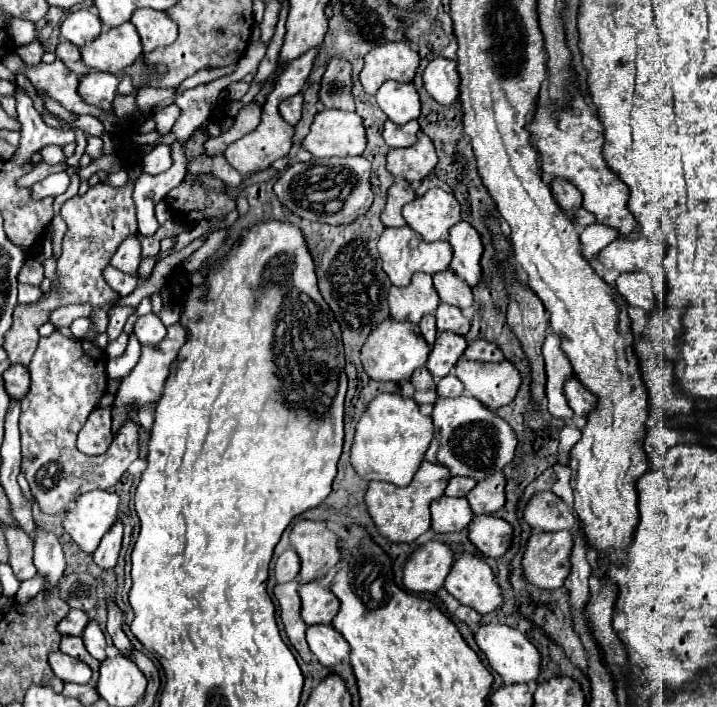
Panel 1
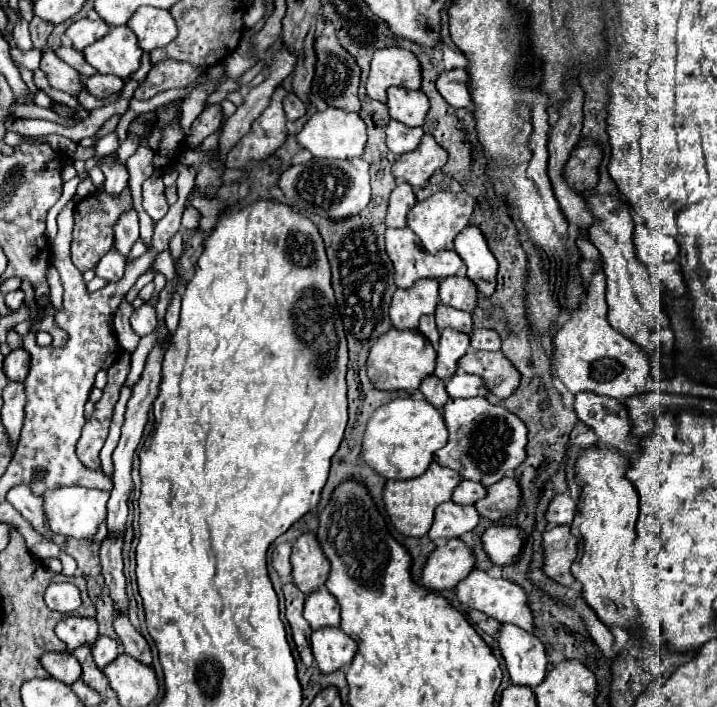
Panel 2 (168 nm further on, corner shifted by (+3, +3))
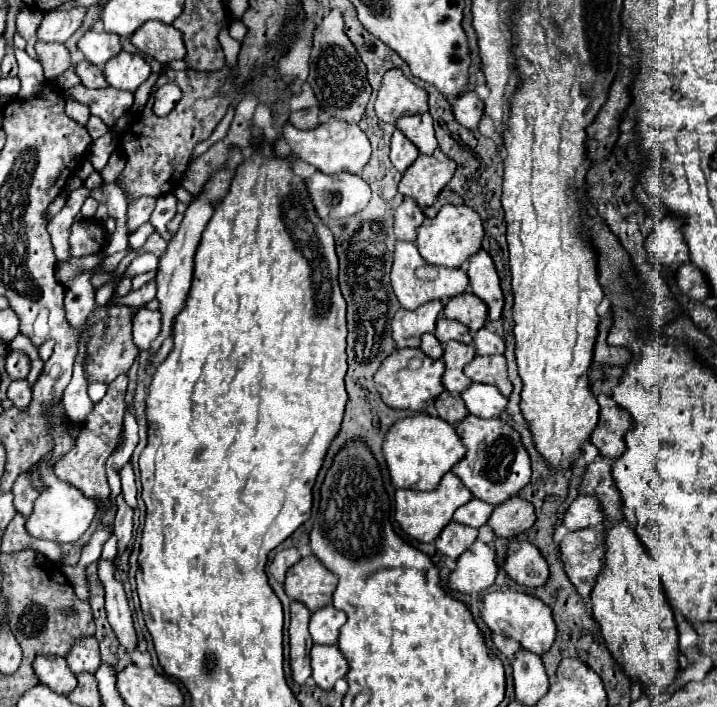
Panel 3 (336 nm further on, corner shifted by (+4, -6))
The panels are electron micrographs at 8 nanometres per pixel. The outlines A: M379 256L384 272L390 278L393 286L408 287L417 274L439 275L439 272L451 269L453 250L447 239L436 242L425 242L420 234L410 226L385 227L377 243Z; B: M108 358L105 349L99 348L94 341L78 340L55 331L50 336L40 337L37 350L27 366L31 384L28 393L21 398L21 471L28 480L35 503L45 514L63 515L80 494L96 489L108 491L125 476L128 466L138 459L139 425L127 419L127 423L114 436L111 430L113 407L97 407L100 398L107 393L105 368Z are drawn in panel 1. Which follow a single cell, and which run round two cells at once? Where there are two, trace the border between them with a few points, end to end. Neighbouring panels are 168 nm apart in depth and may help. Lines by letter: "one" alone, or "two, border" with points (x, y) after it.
A: one
B: two, border (97, 407), (79, 429), (76, 446), (87, 455), (99, 455), (105, 452), (114, 436)

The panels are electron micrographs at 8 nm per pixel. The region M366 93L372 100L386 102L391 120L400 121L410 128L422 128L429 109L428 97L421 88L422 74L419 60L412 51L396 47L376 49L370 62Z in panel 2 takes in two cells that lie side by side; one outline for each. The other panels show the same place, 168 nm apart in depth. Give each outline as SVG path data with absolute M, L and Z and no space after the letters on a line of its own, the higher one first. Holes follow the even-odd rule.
M402 46L376 49L370 66L371 71L366 79L366 93L372 100L386 102L388 88L392 88L392 86L412 90L420 90L421 88L422 74L419 60L412 51L402 48Z
M392 86L386 94L386 106L391 120L410 128L422 128L430 104L423 90Z

